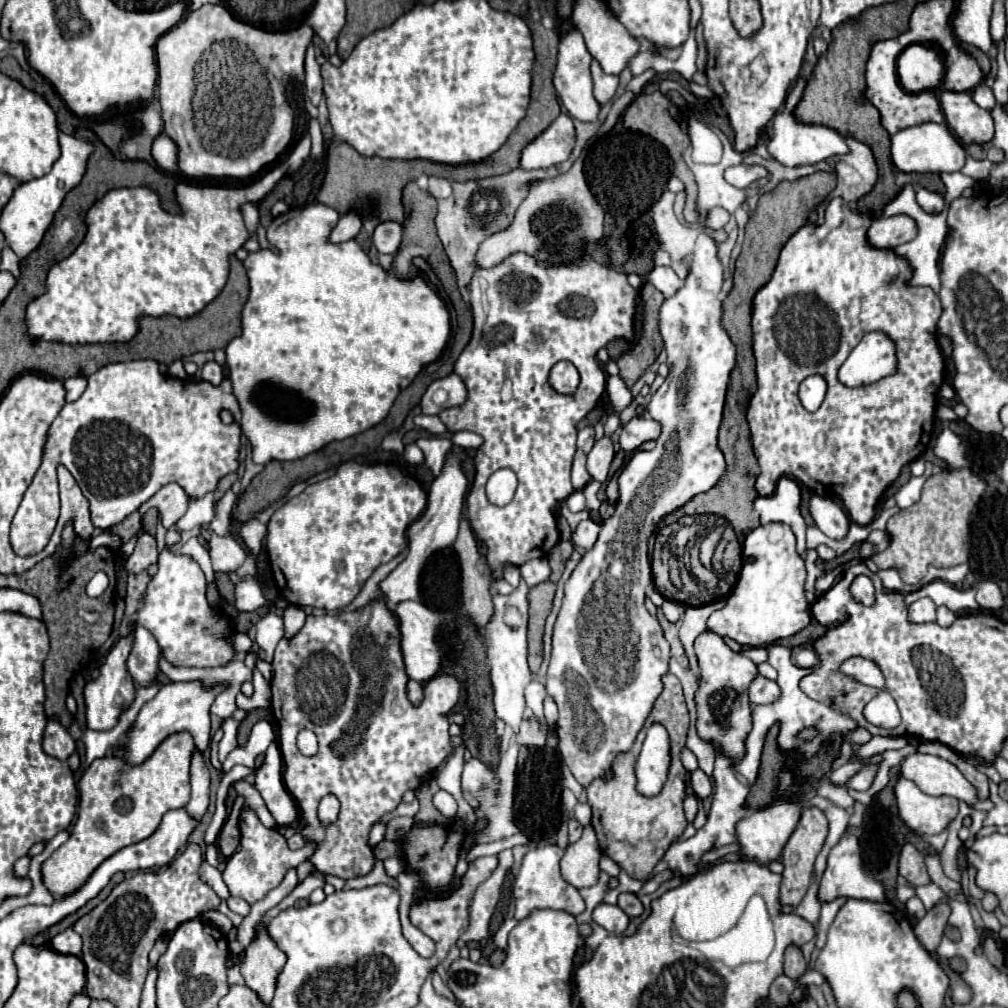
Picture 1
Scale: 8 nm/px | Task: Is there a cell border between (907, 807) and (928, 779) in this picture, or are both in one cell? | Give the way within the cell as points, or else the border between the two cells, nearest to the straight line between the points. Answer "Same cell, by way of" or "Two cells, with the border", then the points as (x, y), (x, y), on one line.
Two cells, with the border (902, 777), (915, 782), (922, 792), (930, 796), (953, 796), (959, 801)

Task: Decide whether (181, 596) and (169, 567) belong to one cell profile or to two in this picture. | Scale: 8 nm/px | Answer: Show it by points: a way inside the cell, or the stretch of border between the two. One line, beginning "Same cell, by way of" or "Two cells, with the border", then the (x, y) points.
Same cell, by way of (178, 584)

